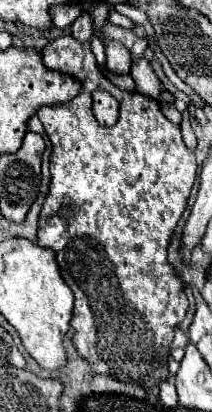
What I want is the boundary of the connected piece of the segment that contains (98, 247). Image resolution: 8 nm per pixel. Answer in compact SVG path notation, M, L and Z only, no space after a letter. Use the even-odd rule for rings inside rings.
M61 36L57 40L53 40L45 50L43 50L43 62L51 68L51 70L59 70L65 74L71 74L75 78L81 80L83 84L83 94L79 94L79 98L71 100L67 106L45 106L43 110L39 110L39 120L43 122L49 140L53 142L53 154L51 154L51 186L47 192L47 198L43 202L43 210L39 216L39 236L37 236L37 244L45 246L45 248L53 248L57 254L57 262L61 268L61 276L65 278L67 286L71 288L73 296L75 296L75 308L73 308L73 318L71 318L71 328L73 328L73 336L71 342L77 348L79 356L83 360L87 360L95 374L107 374L119 382L135 382L145 390L151 390L155 386L159 386L163 380L167 380L169 376L169 368L167 368L167 358L171 352L171 342L175 336L175 328L183 322L187 308L189 308L189 300L185 294L185 282L179 278L179 274L175 272L175 268L167 262L167 248L171 244L171 236L173 230L187 206L187 198L191 194L193 182L195 182L195 154L193 150L189 150L181 138L181 130L171 124L161 108L159 102L155 98L147 98L143 94L135 94L135 92L127 92L117 88L109 78L105 78L95 64L95 56L91 52L91 44L89 42L79 42L73 36ZM95 90L107 90L111 96L115 96L115 100L119 102L119 120L115 126L101 126L95 120L93 114L93 100L91 100L91 92Z

